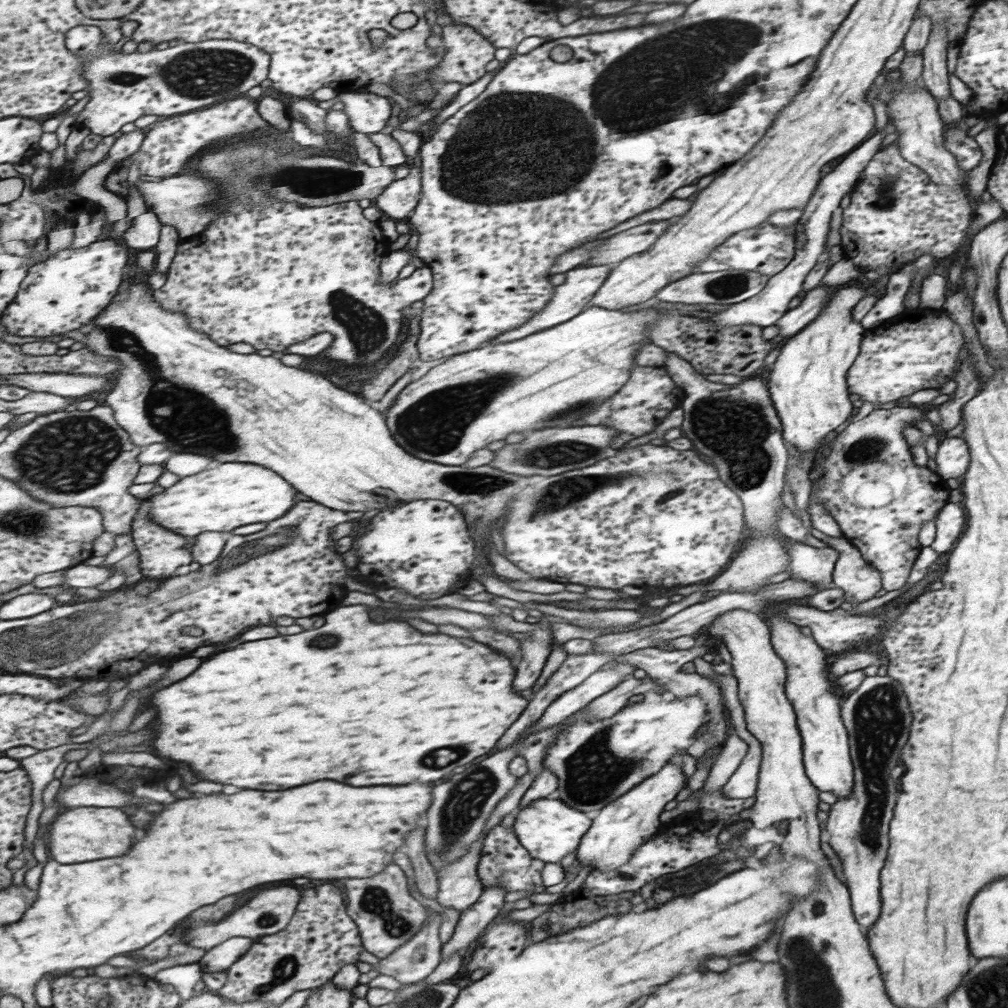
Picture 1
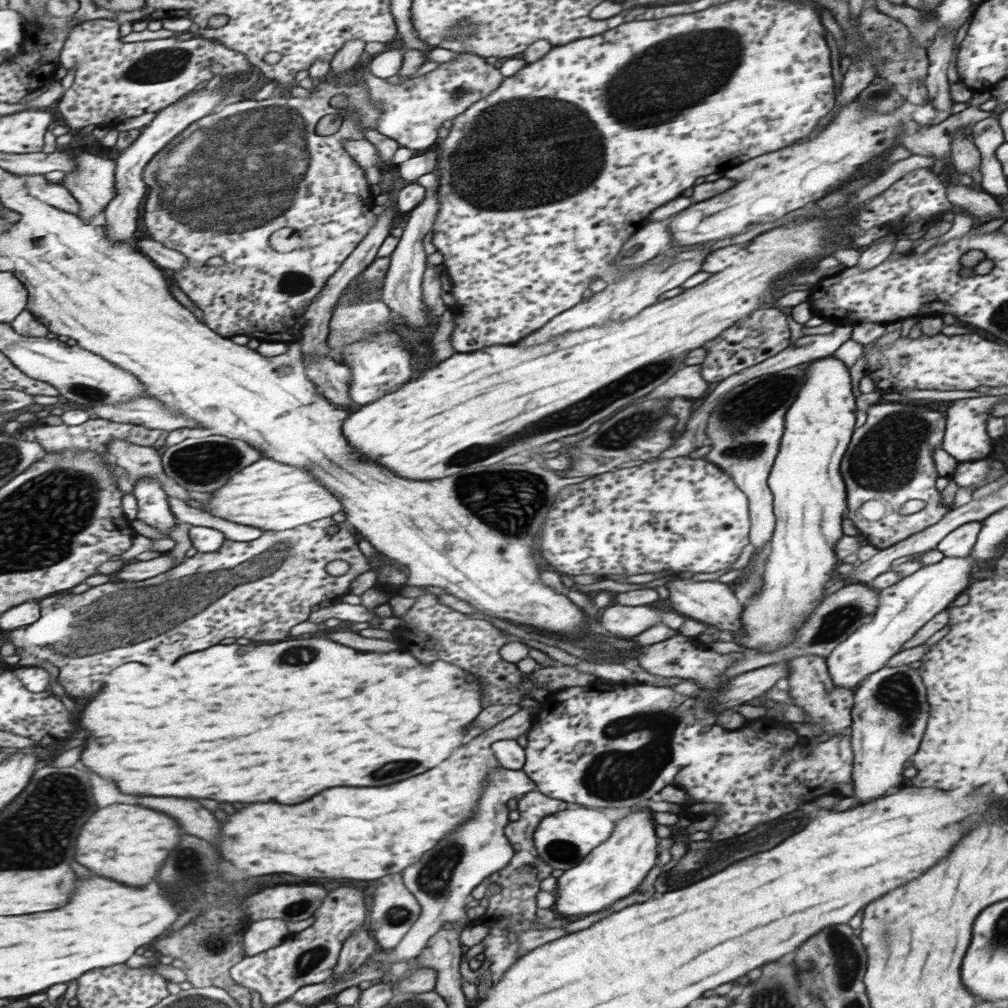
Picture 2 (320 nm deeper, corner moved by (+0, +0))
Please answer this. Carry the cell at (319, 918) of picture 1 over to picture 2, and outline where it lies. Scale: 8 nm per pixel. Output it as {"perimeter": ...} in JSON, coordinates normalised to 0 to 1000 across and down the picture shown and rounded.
{"perimeter":[[[354,881],[330,883],[313,907],[313,917],[301,925],[288,926],[275,940],[244,948],[228,963],[234,974],[255,984],[263,999],[284,995],[302,978],[322,975],[331,967],[341,937],[362,921],[366,910],[360,885]]]}

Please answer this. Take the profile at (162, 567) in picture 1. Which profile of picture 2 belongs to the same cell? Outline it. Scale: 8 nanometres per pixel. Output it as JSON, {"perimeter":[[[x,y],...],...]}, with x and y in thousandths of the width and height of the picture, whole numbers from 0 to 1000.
{"perimeter":[[[140,475],[132,482],[137,500],[135,514],[168,532],[173,522],[179,518],[169,503],[168,492],[162,481],[152,475]]]}

